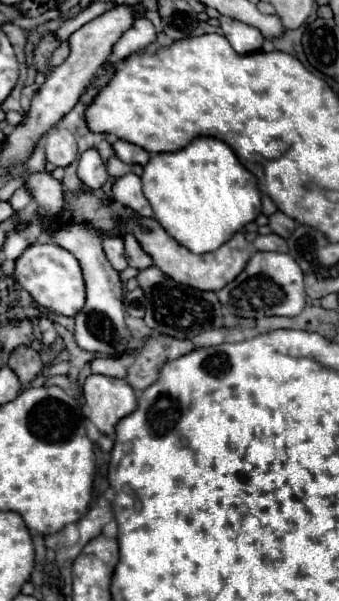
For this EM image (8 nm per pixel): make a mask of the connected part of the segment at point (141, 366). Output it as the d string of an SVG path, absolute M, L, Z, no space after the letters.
M154 337L148 339L142 349L136 351L132 365L128 367L126 381L134 391L142 391L150 387L156 379L160 369L168 363L178 359L180 355L186 355L194 349L190 341L178 341L178 339L164 339L164 337Z

